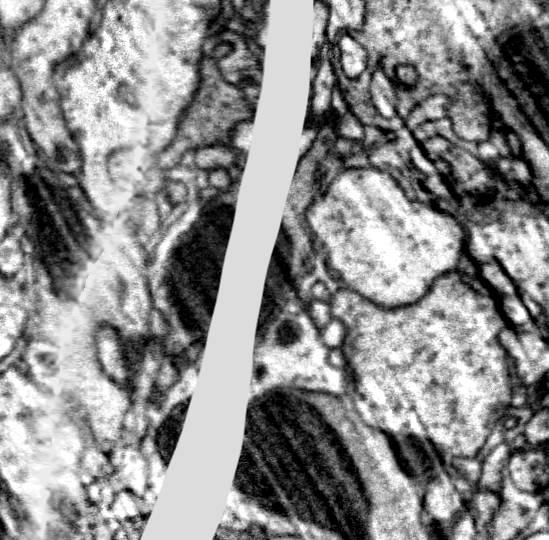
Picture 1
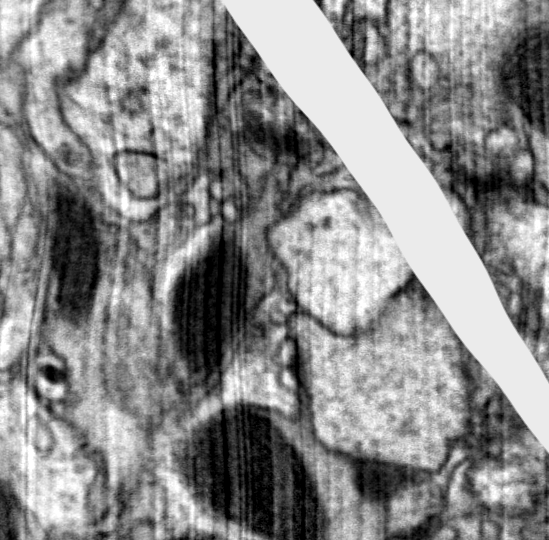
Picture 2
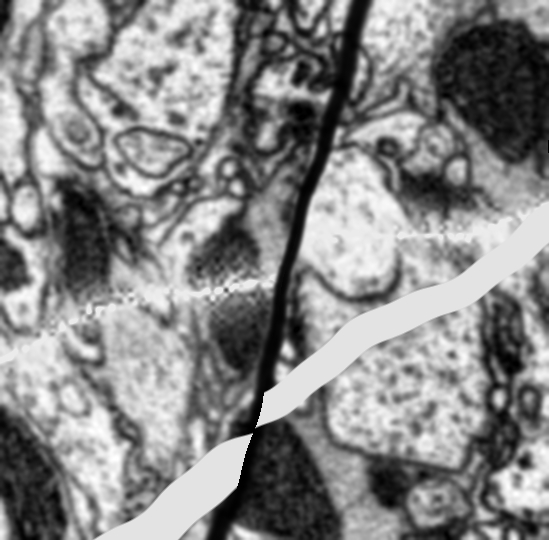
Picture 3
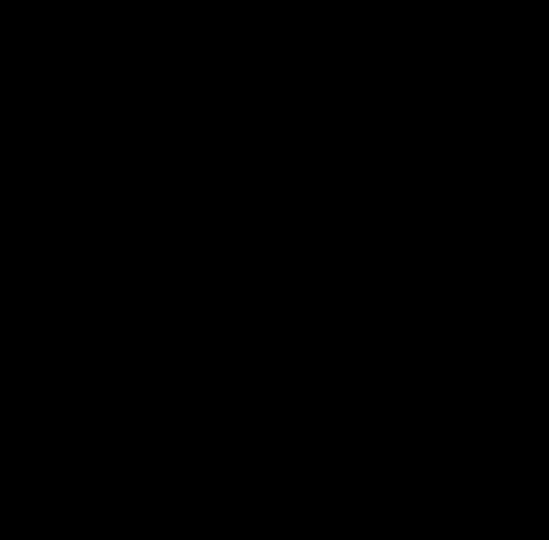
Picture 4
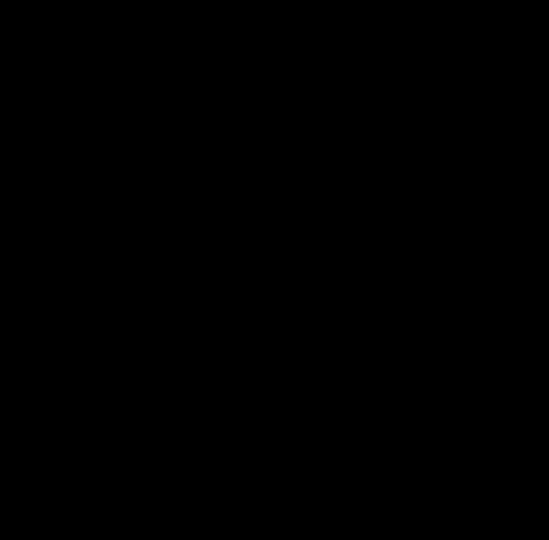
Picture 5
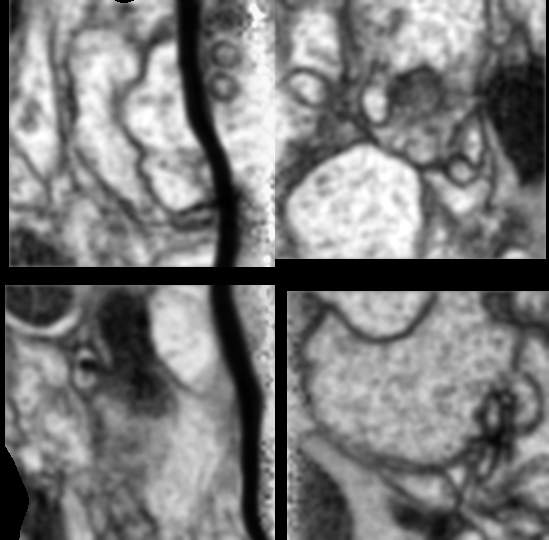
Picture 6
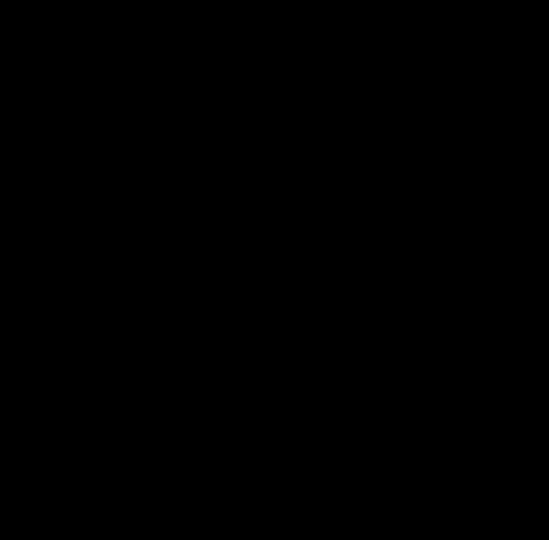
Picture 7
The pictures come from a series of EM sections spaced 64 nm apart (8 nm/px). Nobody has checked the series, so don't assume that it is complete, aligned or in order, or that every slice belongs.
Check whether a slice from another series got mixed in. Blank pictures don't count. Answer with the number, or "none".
none

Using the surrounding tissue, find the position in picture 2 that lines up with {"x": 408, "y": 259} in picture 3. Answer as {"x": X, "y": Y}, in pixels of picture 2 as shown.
{"x": 404, "y": 301}

